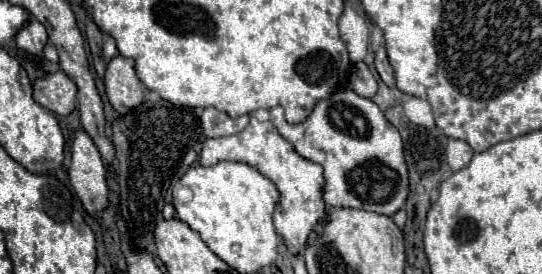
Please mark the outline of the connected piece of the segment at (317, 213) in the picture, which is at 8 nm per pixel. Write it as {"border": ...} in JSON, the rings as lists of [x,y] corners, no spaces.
{"border":[[[251,116],[251,122],[243,132],[233,136],[223,136],[223,138],[207,138],[203,142],[199,164],[213,166],[221,160],[249,164],[275,184],[279,192],[279,202],[273,212],[277,234],[285,238],[287,248],[293,254],[301,252],[305,248],[305,236],[309,236],[309,232],[317,228],[317,220],[321,220],[321,212],[325,212],[325,202],[321,200],[323,168],[299,156],[293,144],[285,140],[271,122],[259,122],[255,116]]]}

